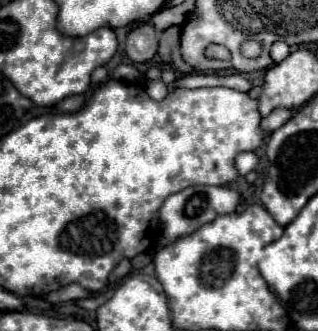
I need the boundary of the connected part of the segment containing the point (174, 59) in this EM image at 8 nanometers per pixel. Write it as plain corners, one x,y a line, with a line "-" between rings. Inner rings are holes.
170,26
160,34
160,46
158,56
164,64
174,66
178,74
192,74
194,70
184,62
180,54
180,26

